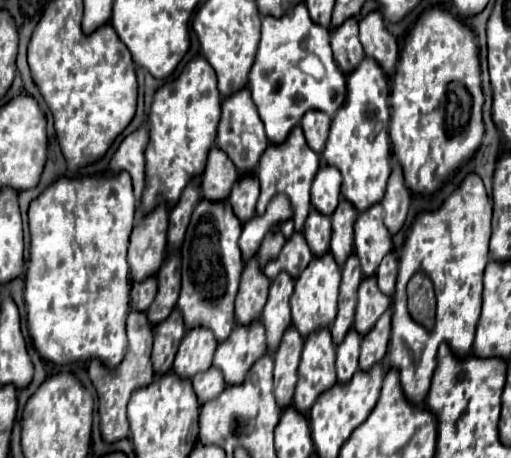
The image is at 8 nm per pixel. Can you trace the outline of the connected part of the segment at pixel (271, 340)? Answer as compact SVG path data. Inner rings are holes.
M281 271L281 275L277 275L277 279L271 281L269 297L261 315L263 325L267 329L269 353L277 349L283 331L291 323L291 309L289 309L291 295L293 295L293 277L287 271Z

